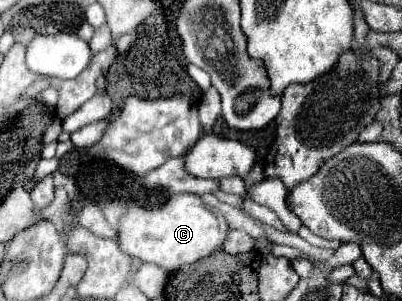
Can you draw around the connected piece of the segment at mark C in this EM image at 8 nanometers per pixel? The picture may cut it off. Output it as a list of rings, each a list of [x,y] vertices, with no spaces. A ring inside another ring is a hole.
[[[174,194],[156,208],[142,208],[130,202],[126,214],[118,222],[118,248],[142,262],[152,262],[164,270],[178,270],[184,264],[194,264],[220,250],[226,232],[228,224],[222,214],[204,204],[200,196]]]

